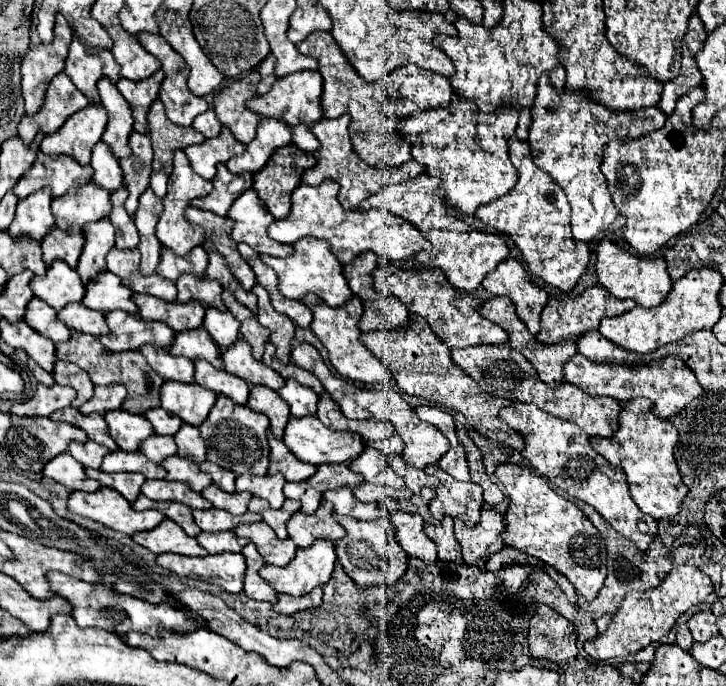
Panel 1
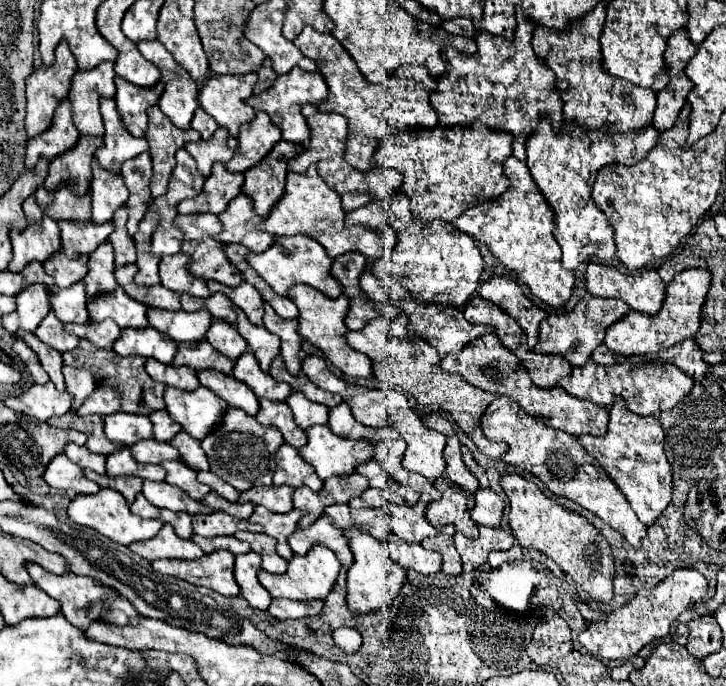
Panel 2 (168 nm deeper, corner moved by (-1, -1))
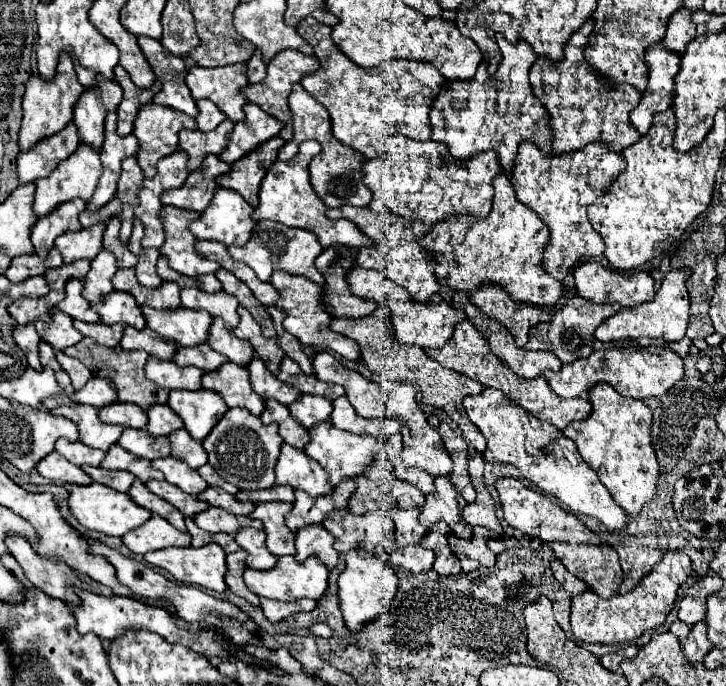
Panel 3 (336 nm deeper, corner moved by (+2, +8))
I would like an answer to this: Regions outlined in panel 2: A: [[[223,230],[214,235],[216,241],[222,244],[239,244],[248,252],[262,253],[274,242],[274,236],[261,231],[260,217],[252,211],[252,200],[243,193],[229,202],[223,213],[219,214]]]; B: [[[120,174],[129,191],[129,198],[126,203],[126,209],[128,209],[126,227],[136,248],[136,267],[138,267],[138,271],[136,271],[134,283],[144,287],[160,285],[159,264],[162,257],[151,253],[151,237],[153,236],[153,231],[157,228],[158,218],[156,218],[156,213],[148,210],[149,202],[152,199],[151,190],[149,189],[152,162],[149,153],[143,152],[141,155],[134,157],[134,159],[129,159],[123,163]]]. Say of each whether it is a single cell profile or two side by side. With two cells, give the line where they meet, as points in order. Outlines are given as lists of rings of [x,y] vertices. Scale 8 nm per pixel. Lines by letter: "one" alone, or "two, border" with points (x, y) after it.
A: one
B: two, border (148, 210), (138, 222), (137, 230), (131, 237)

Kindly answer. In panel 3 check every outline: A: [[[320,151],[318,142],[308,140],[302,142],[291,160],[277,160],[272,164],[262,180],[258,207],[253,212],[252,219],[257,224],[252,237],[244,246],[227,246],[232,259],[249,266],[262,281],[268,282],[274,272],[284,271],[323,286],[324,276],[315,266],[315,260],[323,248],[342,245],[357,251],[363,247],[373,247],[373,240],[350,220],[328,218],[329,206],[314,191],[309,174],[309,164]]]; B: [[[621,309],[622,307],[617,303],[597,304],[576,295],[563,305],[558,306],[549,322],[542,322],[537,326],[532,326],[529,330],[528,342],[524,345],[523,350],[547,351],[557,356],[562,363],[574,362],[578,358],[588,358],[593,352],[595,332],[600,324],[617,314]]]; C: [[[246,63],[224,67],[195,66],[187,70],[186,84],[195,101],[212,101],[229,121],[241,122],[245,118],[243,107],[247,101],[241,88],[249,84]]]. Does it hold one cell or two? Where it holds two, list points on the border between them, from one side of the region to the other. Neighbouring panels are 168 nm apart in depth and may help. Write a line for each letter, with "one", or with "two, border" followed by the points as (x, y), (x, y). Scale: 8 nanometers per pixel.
A: two, border (257, 223), (261, 219), (267, 219), (307, 229), (323, 247)
B: one
C: one

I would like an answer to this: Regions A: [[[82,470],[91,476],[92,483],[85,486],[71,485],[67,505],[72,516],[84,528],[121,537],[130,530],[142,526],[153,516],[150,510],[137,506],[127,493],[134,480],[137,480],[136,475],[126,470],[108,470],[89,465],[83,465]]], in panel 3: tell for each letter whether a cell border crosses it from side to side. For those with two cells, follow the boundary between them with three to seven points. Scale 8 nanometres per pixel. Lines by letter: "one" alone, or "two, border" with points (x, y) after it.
A: two, border (92, 481), (97, 481), (126, 493)

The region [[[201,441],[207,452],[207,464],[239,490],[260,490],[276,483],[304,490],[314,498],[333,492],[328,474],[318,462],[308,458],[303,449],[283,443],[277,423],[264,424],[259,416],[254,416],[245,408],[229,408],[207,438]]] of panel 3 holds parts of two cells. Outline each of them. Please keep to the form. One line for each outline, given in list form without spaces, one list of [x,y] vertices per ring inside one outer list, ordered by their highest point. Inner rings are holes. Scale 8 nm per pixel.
[[[229,408],[207,438],[201,441],[207,452],[207,464],[239,490],[260,490],[275,484],[274,468],[283,444],[277,423],[264,424],[259,416],[254,416],[245,408]]]
[[[289,444],[281,445],[274,471],[276,485],[287,485],[292,486],[293,489],[304,490],[314,498],[331,494],[334,489],[328,474],[318,462],[308,458],[303,449]]]

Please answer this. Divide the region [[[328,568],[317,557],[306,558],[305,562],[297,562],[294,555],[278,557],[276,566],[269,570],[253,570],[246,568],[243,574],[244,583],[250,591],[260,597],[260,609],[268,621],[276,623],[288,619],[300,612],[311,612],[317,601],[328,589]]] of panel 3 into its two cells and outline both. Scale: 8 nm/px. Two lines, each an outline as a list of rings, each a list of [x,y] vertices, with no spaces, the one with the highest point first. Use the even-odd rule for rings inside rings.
[[[286,555],[278,557],[276,566],[269,570],[253,570],[253,568],[247,567],[243,577],[249,590],[259,597],[284,602],[295,602],[301,598],[318,601],[328,589],[328,572],[324,562],[317,557],[309,557],[305,562],[297,562],[294,555]]]
[[[260,597],[260,609],[262,609],[265,618],[268,621],[276,623],[288,619],[300,612],[311,612],[317,604],[317,600],[311,598],[301,598],[295,602],[284,602],[271,600],[269,598]]]

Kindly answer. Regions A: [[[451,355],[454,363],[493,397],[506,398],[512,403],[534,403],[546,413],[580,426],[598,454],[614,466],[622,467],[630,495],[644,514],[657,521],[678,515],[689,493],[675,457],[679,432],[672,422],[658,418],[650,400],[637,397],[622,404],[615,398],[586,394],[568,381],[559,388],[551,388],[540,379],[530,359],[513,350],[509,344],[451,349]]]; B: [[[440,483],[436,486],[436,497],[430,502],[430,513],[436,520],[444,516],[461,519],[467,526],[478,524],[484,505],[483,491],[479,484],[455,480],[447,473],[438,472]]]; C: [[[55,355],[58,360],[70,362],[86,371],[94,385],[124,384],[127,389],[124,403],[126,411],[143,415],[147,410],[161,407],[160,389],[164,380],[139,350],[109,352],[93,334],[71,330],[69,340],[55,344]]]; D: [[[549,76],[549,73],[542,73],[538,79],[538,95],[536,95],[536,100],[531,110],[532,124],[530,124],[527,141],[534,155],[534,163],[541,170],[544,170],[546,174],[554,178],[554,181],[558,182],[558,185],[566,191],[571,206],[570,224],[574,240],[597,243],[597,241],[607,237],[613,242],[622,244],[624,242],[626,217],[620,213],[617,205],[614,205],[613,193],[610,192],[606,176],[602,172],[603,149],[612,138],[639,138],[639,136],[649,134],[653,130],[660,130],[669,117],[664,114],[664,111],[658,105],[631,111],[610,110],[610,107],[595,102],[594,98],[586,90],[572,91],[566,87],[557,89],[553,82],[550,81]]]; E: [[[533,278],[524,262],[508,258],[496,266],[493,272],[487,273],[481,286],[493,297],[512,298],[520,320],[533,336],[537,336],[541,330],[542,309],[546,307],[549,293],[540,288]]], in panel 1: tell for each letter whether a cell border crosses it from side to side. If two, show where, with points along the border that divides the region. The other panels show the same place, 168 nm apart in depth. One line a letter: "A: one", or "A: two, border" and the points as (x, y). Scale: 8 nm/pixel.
A: two, border (623, 404), (618, 415), (618, 429), (609, 437), (597, 435), (590, 437)
B: one
C: one
D: one
E: one

